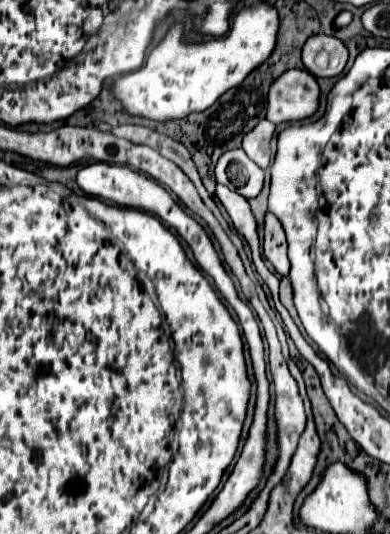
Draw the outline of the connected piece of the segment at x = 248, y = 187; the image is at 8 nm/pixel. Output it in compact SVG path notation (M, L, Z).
M239 148L225 152L215 166L217 182L239 192L245 198L255 198L263 190L265 174L253 160Z

